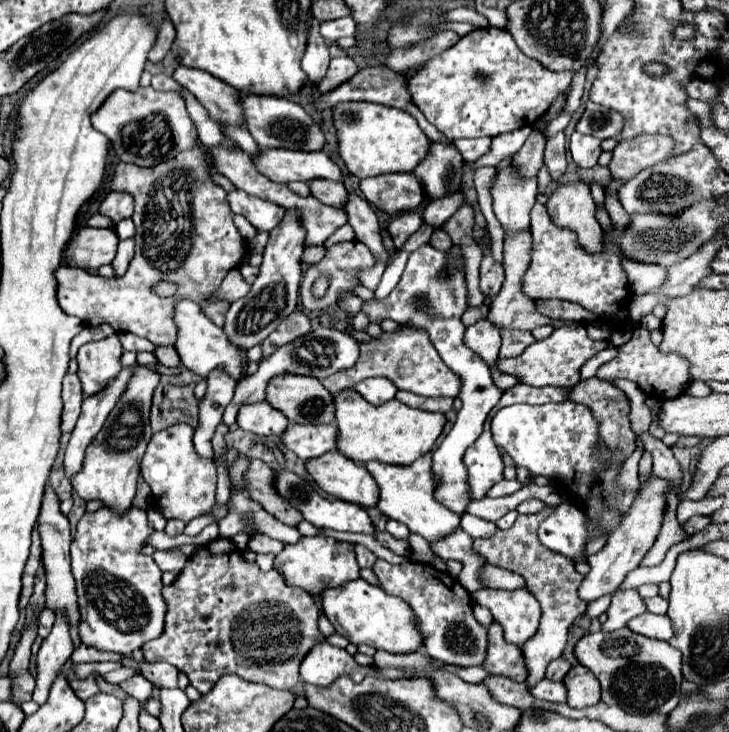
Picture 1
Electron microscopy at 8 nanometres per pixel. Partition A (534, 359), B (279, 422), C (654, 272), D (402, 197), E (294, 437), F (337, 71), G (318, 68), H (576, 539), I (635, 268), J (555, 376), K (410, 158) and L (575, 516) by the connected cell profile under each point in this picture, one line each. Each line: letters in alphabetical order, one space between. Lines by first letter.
A J
B
C I
D
E
F
G
H L
K

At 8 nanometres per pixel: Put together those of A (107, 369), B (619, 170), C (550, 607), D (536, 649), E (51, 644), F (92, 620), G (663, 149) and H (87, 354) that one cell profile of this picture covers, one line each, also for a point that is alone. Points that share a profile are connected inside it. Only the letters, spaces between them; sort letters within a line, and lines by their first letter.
A H
B G
C D
E
F

